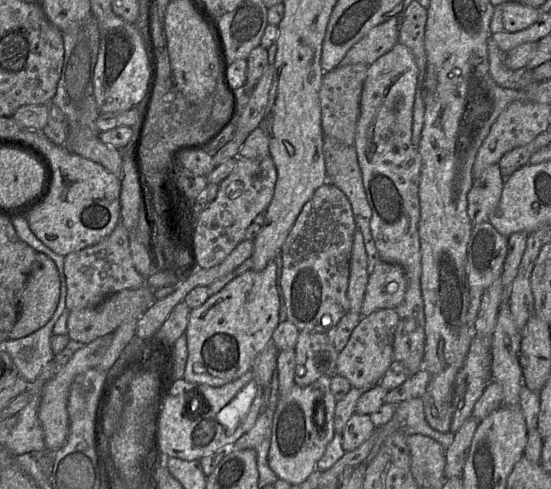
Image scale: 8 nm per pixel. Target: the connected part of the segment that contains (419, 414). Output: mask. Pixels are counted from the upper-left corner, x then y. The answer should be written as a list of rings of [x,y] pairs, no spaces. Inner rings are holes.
[[[413,398],[397,404],[393,418],[388,426],[404,432],[405,435],[422,434],[429,436],[447,449],[453,442],[453,433],[442,433],[433,429],[425,418],[422,398]]]

